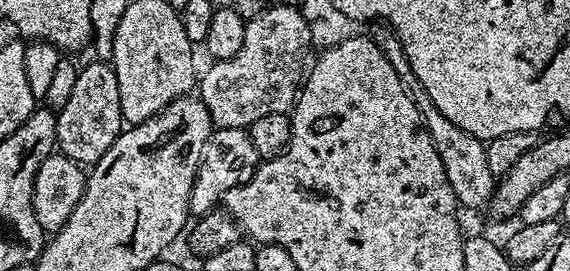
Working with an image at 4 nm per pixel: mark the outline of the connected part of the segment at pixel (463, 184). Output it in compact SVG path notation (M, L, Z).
M376 25L370 31L370 37L386 53L386 61L394 65L394 73L398 73L398 81L402 81L402 89L414 101L426 129L430 133L430 141L434 141L434 149L438 149L438 157L442 157L442 169L446 173L446 181L450 181L450 189L454 189L454 197L461 208L469 207L476 211L479 207L487 208L492 202L492 194L496 191L497 176L490 173L490 164L486 162L485 140L466 133L466 129L458 129L454 121L446 121L442 113L438 113L438 105L430 101L430 93L422 89L422 81L414 74L414 69L406 57L406 49L402 49L402 41L396 36L396 32L387 25Z

